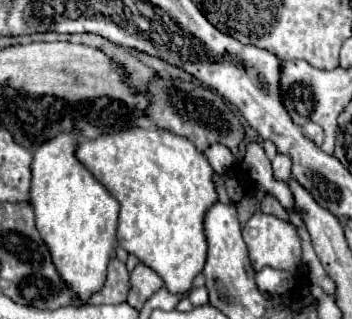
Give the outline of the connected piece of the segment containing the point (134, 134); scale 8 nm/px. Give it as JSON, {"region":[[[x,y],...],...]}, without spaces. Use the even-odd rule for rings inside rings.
{"region":[[[136,127],[136,130],[122,130],[120,134],[104,134],[104,138],[82,140],[76,150],[78,160],[102,182],[108,192],[120,202],[118,220],[118,244],[130,254],[138,256],[142,264],[150,266],[164,280],[170,294],[186,294],[192,290],[194,278],[206,264],[208,242],[204,234],[204,218],[212,204],[218,202],[214,184],[214,168],[196,146],[178,134],[153,127]]]}

